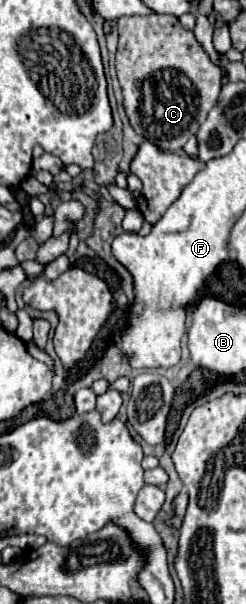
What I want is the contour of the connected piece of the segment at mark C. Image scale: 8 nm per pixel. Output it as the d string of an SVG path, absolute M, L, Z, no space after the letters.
M121 16L117 20L119 48L115 56L115 70L123 92L123 108L127 112L131 128L145 140L163 148L165 152L177 152L197 132L207 118L207 112L215 106L221 90L221 72L207 58L193 32L185 30L175 16Z

